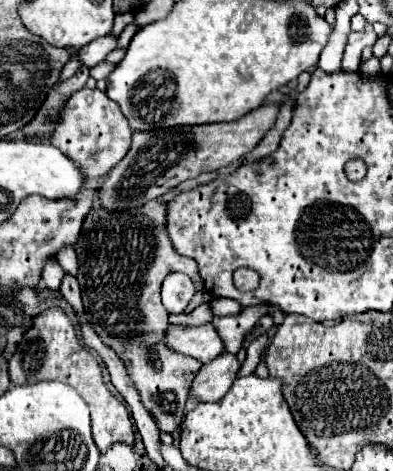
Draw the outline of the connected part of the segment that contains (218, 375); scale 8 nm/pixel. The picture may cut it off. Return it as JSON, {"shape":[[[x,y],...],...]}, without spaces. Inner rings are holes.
{"shape":[[[222,352],[214,362],[202,364],[192,382],[192,396],[198,402],[218,402],[236,380],[240,364],[234,354]]]}

